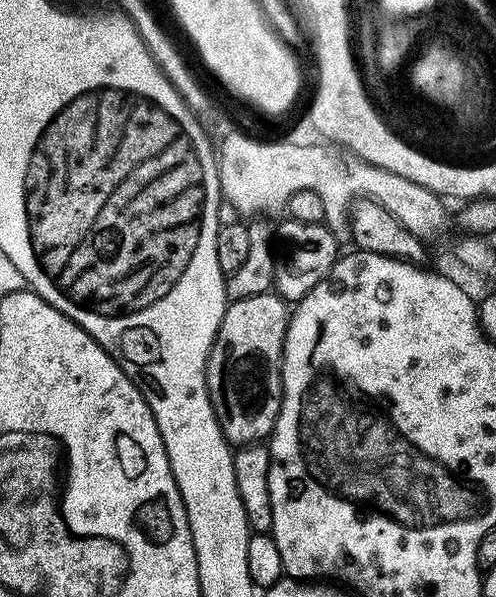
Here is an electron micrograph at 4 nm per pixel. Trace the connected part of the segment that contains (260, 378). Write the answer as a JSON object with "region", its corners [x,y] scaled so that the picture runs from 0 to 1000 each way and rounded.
{"region":[[[554,487],[504,494],[504,501],[480,501],[454,516],[411,620],[431,695],[448,729],[470,749],[512,745],[548,730],[548,717],[556,714],[556,698],[565,693],[565,606],[573,603],[573,563],[583,529],[583,506]]]}

